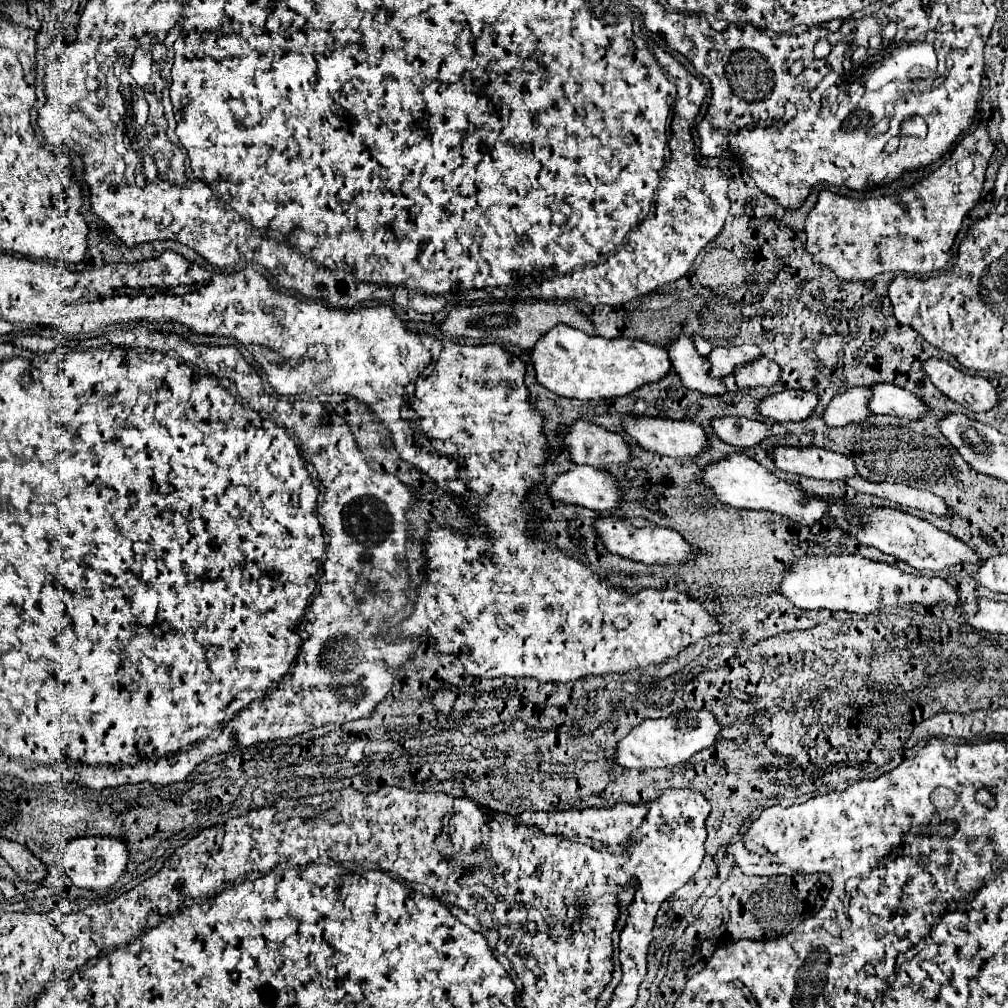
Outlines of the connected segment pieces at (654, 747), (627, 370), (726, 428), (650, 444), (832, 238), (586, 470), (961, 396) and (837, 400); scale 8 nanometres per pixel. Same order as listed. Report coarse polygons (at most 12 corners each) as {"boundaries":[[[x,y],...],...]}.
{"boundaries":[[[708,710],[634,726],[614,750],[622,768],[664,768],[714,744]],[[558,324],[530,350],[566,398],[624,396],[670,370],[668,350]],[[736,416],[710,422],[722,442],[736,448],[786,434],[778,422]],[[622,418],[644,450],[698,456],[706,434],[696,422]],[[982,124],[896,196],[822,190],[806,252],[840,280],[946,266],[994,152]],[[600,468],[558,474],[548,496],[606,512],[618,506],[618,482]],[[928,358],[922,370],[942,394],[972,412],[998,402],[986,378]],[[850,388],[832,398],[826,426],[862,422],[870,390]]]}

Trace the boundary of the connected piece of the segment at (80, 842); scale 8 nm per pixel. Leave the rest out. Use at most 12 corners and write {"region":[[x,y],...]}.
{"region":[[82,836],[66,844],[78,888],[116,884],[128,864],[122,840]]}

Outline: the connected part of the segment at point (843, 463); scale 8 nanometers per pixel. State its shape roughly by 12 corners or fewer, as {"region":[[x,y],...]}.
{"region":[[774,446],[782,472],[822,480],[856,474],[848,456],[816,446]]}

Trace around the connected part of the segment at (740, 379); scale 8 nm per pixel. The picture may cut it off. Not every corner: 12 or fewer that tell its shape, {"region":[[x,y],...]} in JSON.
{"region":[[768,358],[734,370],[738,388],[772,386],[780,366]]}

